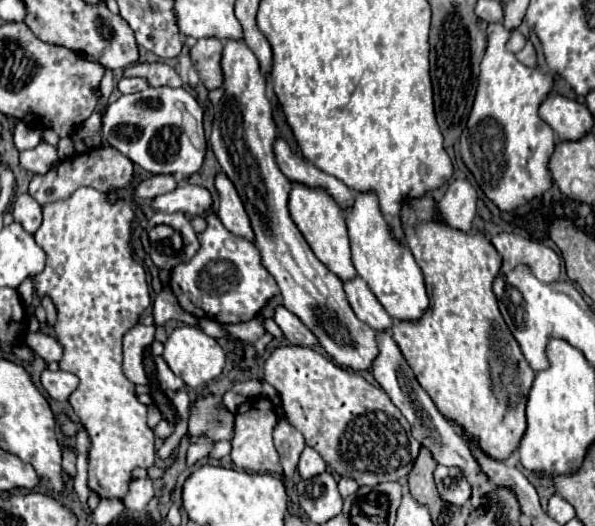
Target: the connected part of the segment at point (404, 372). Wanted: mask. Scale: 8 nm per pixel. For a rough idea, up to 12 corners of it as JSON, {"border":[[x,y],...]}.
{"border":[[389,332],[371,372],[437,464],[471,478],[473,508],[495,486],[419,386]]}

